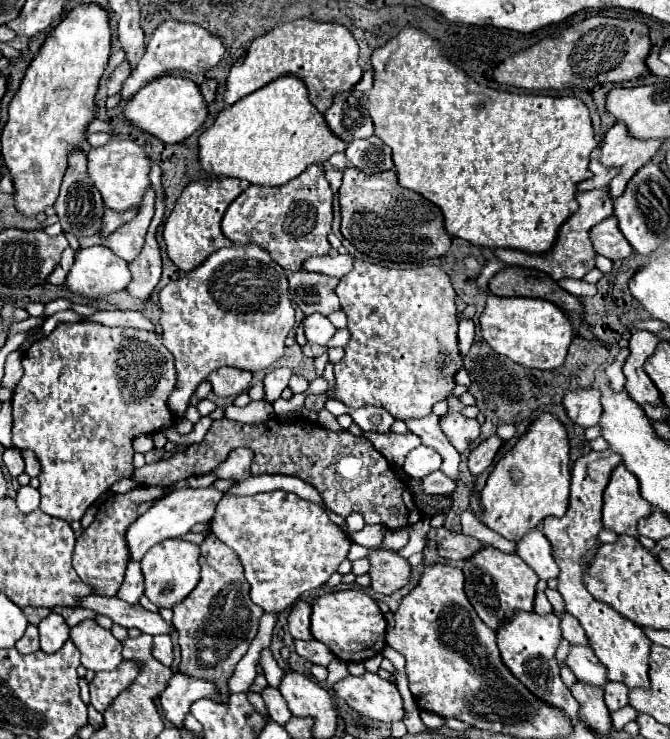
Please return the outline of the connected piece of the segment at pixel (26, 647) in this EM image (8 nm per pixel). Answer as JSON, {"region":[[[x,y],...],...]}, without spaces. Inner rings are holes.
{"region":[[[29,624],[23,638],[17,640],[15,648],[21,652],[21,654],[31,654],[31,652],[37,652],[39,650],[39,632],[37,632],[37,626]]]}

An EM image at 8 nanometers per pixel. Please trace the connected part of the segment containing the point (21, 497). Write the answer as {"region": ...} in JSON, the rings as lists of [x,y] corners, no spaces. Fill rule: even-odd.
{"region":[[[21,486],[21,488],[19,488],[19,492],[17,492],[15,502],[17,502],[17,506],[19,506],[19,510],[21,510],[21,512],[29,514],[29,512],[37,510],[37,508],[39,508],[39,504],[41,504],[39,490],[35,490],[35,488],[31,488],[31,486]]]}

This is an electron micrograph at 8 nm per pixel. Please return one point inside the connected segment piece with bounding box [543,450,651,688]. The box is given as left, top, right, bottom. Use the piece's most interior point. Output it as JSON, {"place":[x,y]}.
{"place":[622,647]}

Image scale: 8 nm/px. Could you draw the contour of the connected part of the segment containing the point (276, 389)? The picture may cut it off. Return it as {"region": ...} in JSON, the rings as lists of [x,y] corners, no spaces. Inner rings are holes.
{"region":[[[275,368],[275,370],[271,370],[263,378],[263,384],[265,384],[265,400],[275,402],[281,396],[281,392],[287,388],[287,382],[289,382],[291,374],[293,374],[291,368]]]}

